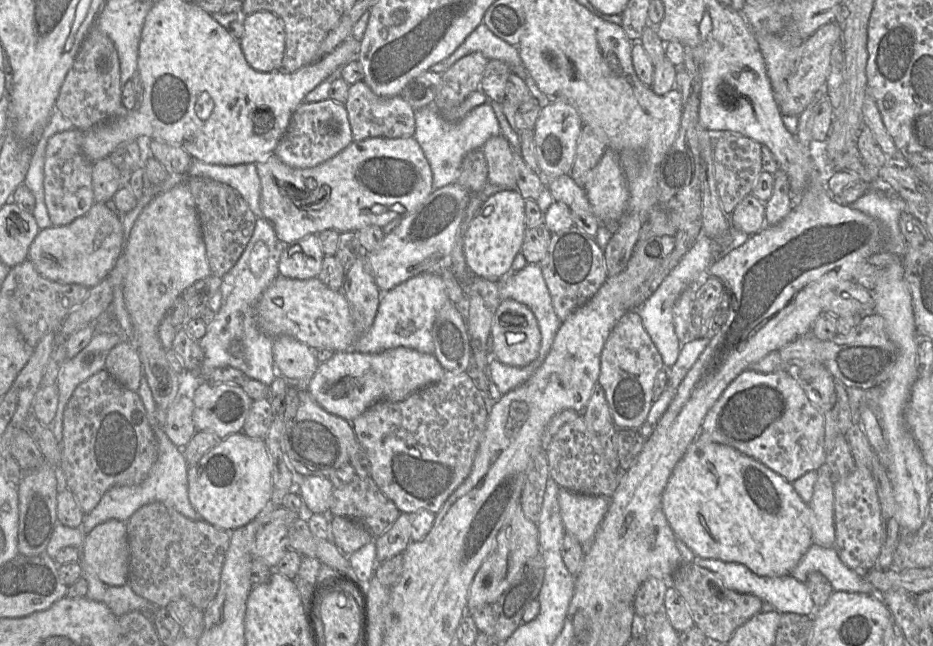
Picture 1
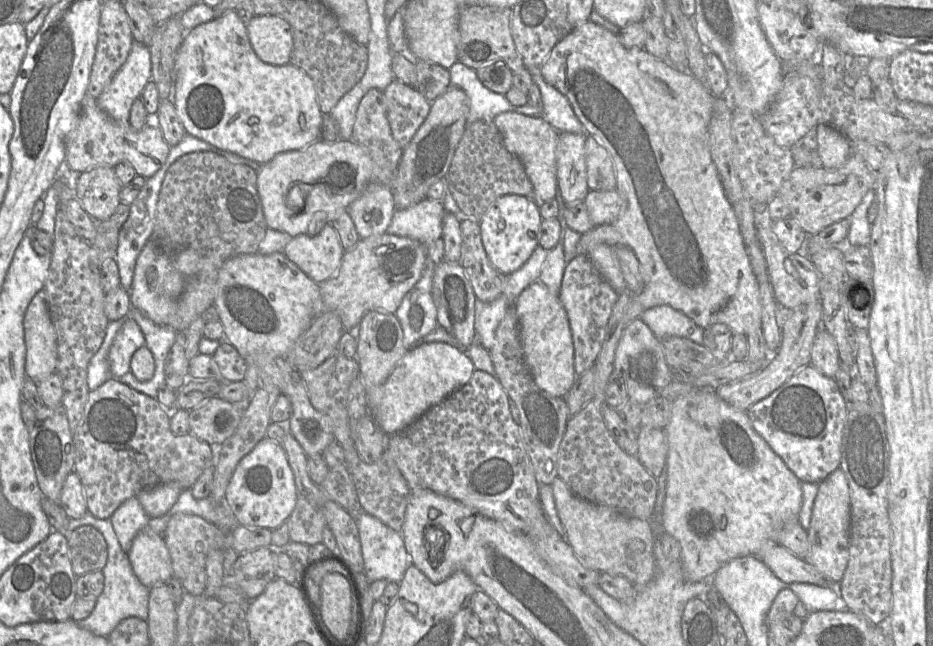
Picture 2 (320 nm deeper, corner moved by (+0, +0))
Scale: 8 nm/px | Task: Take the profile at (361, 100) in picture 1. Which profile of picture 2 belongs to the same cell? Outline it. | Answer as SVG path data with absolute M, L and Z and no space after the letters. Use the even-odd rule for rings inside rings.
M394 80L383 94L392 135L405 148L427 118L431 102L417 89L398 80Z

